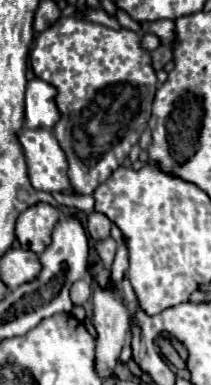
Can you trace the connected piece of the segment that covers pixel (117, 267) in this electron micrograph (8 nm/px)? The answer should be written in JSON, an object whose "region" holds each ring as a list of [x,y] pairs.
{"region":[[[122,244],[122,246],[118,246],[116,260],[110,266],[110,270],[112,270],[112,282],[114,284],[120,284],[122,282],[122,276],[126,272],[126,268],[128,268],[128,248],[126,248],[126,244]]]}

